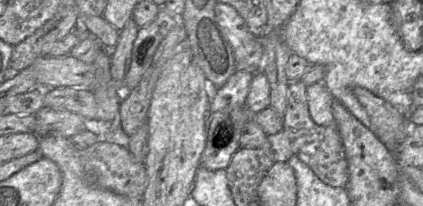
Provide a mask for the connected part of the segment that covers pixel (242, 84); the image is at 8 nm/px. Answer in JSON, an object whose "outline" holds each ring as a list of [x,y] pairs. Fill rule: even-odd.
{"outline":[[[237,70],[226,84],[216,91],[209,105],[209,113],[213,114],[228,107],[246,105],[246,98],[253,75],[249,71]]]}

